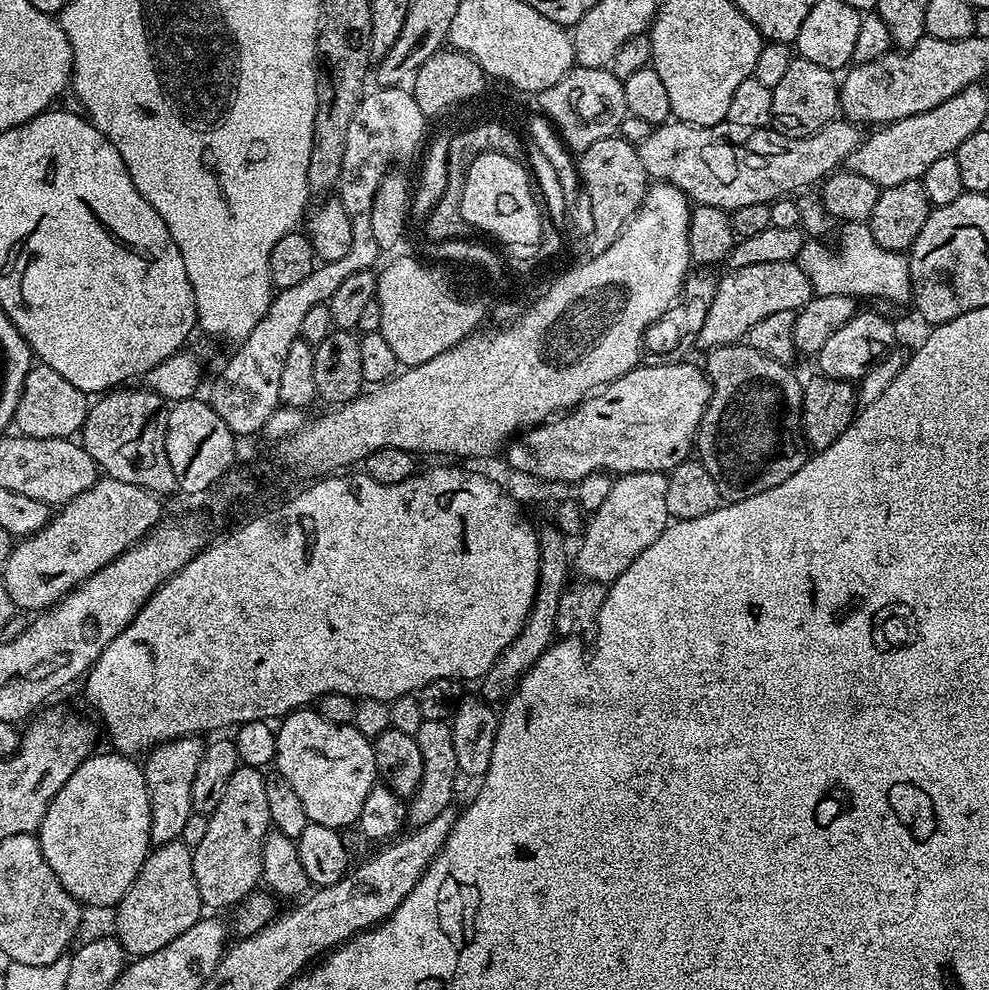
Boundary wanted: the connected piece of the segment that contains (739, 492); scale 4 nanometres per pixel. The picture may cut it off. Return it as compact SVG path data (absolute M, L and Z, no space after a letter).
M746 342L727 344L721 348L713 348L707 353L707 356L708 361L703 361L702 367L708 374L708 381L712 383L712 396L708 400L706 410L700 419L700 425L696 431L694 448L698 453L700 463L706 466L706 470L710 470L710 478L714 478L714 482L718 486L721 501L735 502L738 500L745 500L754 494L762 494L762 490L770 490L774 486L782 486L782 482L786 482L786 478L790 478L790 474L798 474L798 470L809 457L809 453L806 451L806 441L803 430L804 384L801 378L799 380L799 378L791 372L793 369L789 367L789 365L778 362L774 358L770 358L765 352L754 350Z

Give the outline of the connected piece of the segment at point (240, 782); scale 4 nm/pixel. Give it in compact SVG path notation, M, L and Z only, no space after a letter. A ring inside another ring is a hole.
M236 768L222 794L222 802L218 802L208 817L202 842L198 842L198 846L192 849L194 882L198 882L200 902L205 909L231 909L253 895L261 883L264 874L262 842L272 828L264 777L265 773L259 768Z

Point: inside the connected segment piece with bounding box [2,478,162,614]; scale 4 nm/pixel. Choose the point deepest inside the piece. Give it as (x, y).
(90, 531)

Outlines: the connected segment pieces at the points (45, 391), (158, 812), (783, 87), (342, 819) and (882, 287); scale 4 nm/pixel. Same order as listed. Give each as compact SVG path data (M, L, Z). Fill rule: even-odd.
M36 362L26 374L22 398L18 398L18 410L14 410L12 422L15 431L21 436L66 440L75 437L83 429L89 407L89 393L66 382L66 378L58 374L58 370L50 370L50 366Z
M180 736L176 740L167 740L166 743L157 744L151 749L146 756L148 761L143 761L142 767L150 798L150 838L153 845L179 840L182 829L186 826L186 818L193 814L190 790L194 787L194 774L198 770L198 762L202 762L202 754L206 747L205 741L202 741L203 739L194 736Z
M794 58L790 70L772 89L774 110L771 127L790 138L802 138L820 132L831 120L837 119L840 107L838 76L833 69L818 66L814 62Z
M293 710L279 721L274 768L294 786L311 823L337 830L359 821L362 802L378 780L372 740L352 724L326 722L315 710Z
M852 222L845 228L848 229L841 234L840 245L836 249L827 248L824 242L812 238L805 243L804 248L800 251L798 263L808 281L811 282L813 293L817 296L846 294L853 298L877 296L880 300L893 300L896 304L907 305L912 299L912 283L910 282L907 259L901 253L891 252L882 246L878 246L878 242L874 242L874 234L868 229L867 223Z

